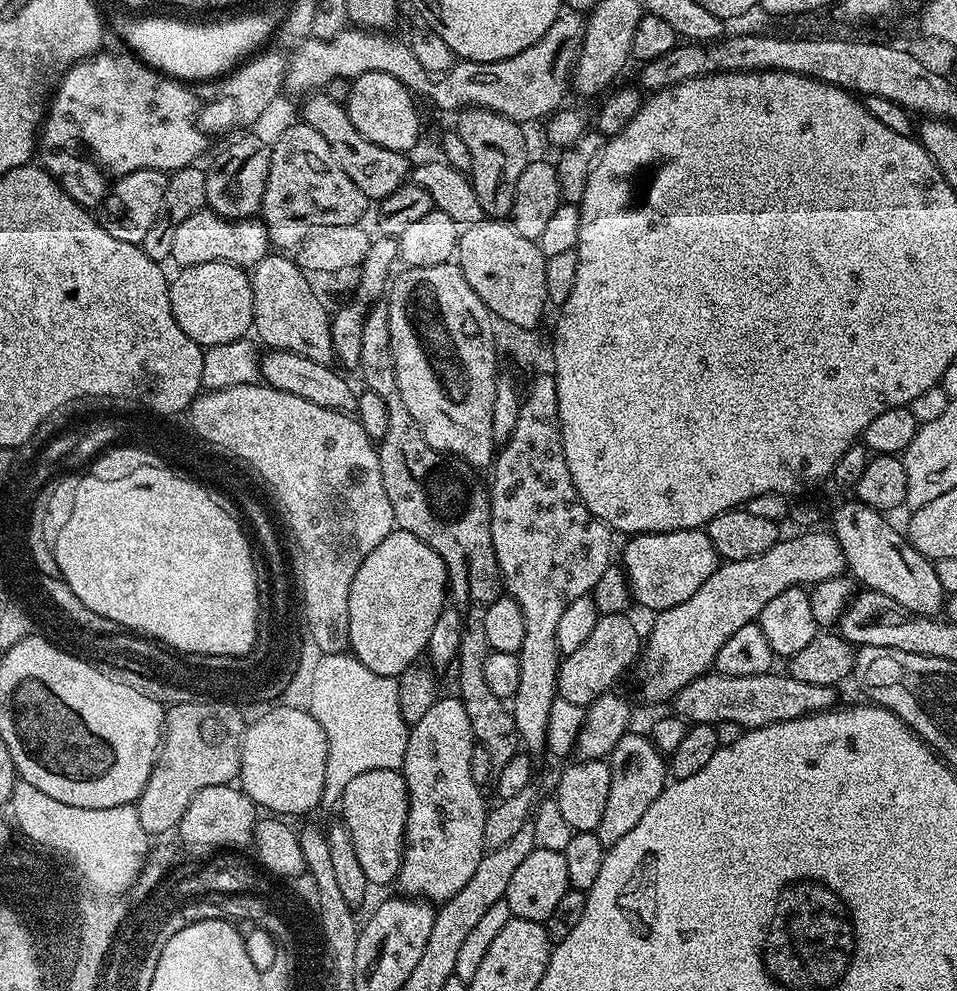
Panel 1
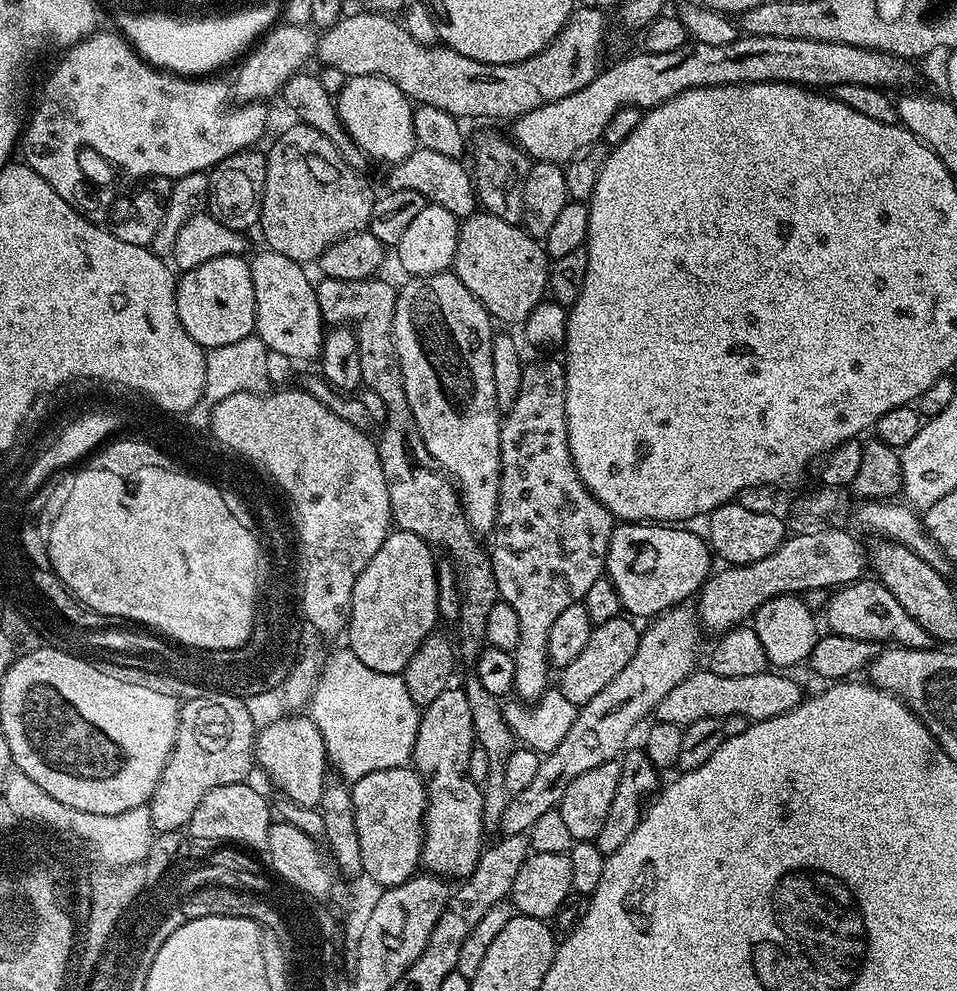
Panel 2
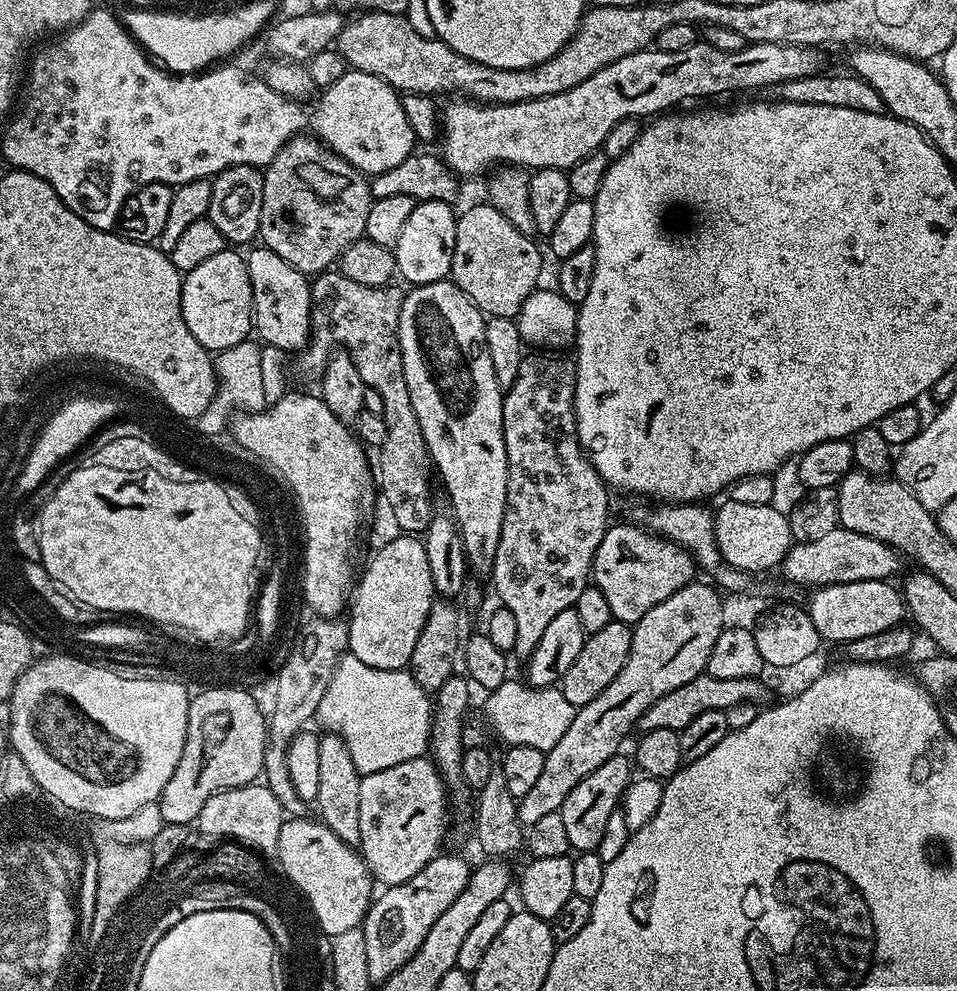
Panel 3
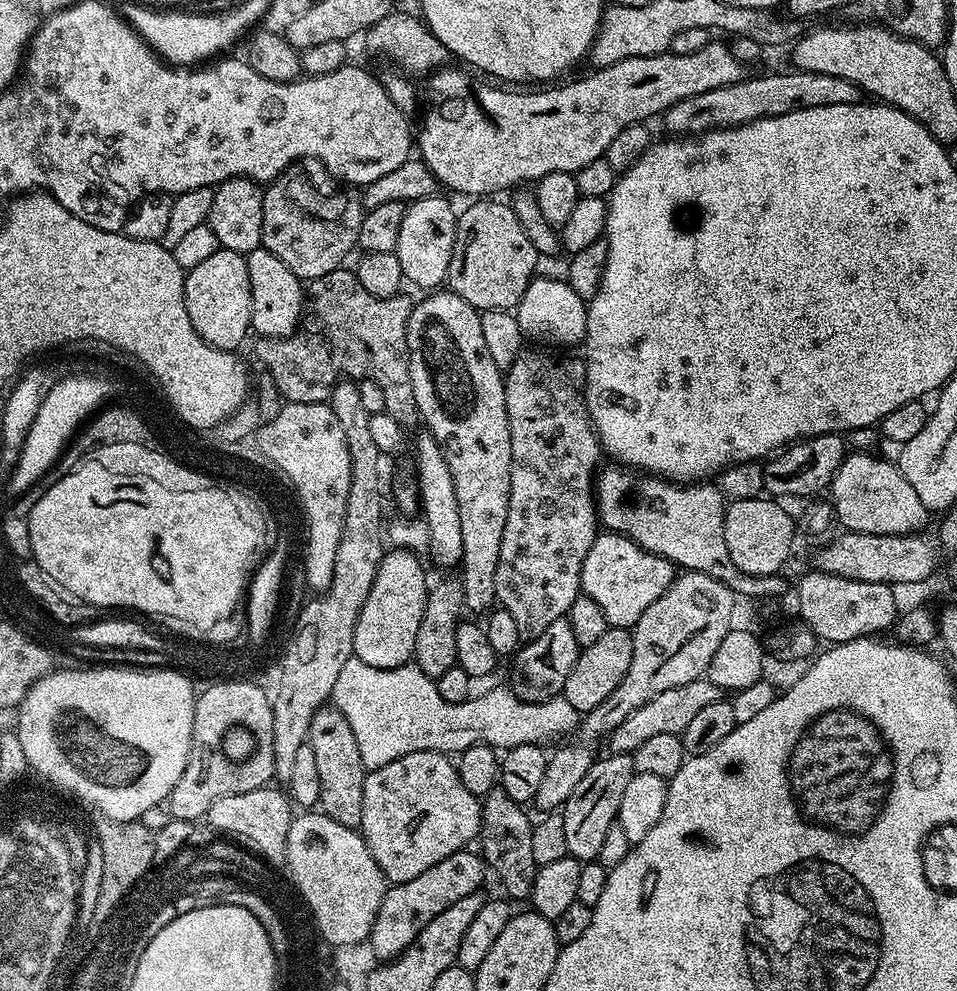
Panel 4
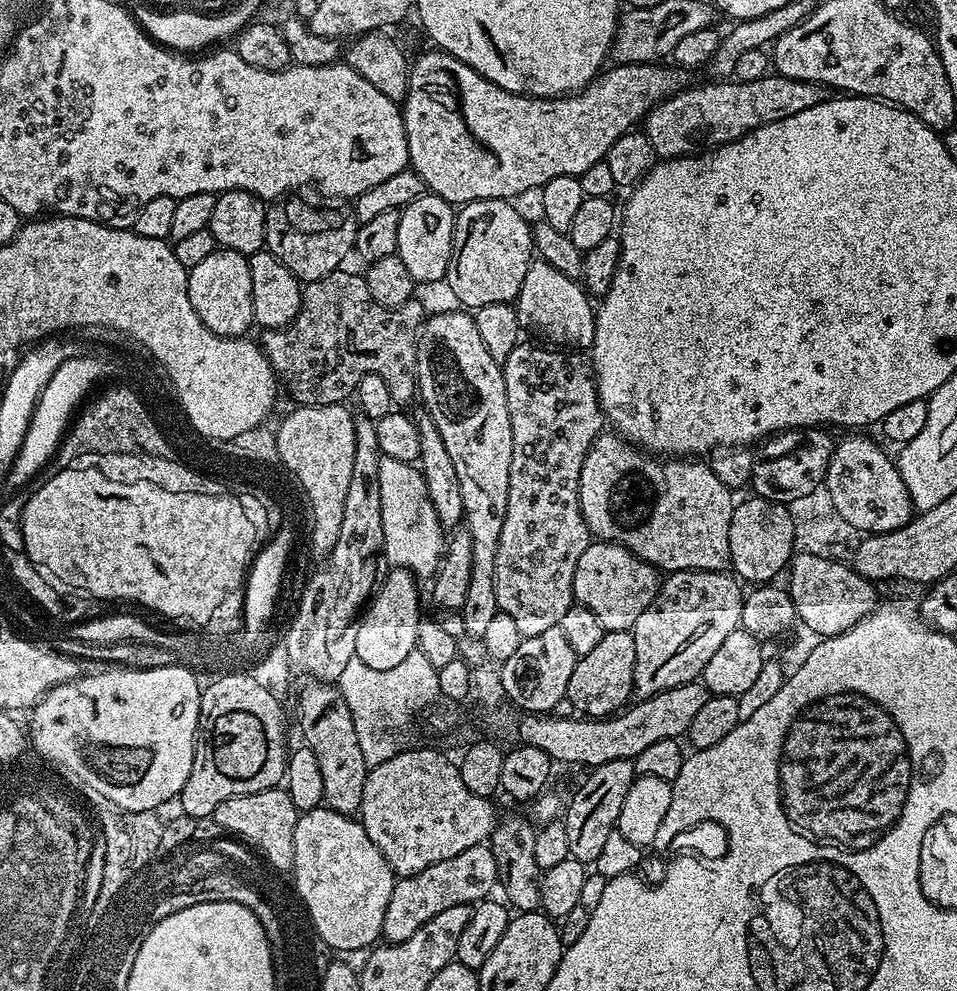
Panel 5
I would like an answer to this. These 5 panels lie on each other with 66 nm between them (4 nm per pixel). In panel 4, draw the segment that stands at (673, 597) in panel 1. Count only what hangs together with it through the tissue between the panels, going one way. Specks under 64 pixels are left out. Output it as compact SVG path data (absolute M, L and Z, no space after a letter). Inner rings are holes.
M604 530L597 535L594 546L590 546L586 562L582 562L580 591L598 602L602 614L606 614L608 625L631 630L638 618L646 614L650 602L658 602L658 598L666 594L677 575L676 565L666 558L642 550L642 546L622 534Z

